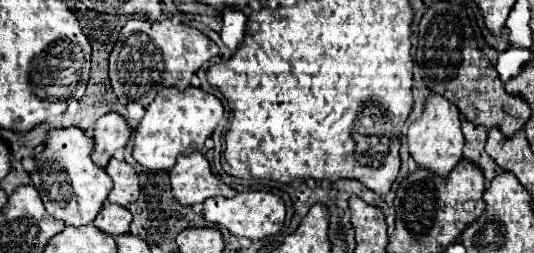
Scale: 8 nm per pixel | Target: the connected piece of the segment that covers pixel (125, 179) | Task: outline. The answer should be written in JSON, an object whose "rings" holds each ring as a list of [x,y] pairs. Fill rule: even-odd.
{"rings":[[[112,157],[110,163],[106,165],[106,171],[114,181],[114,187],[108,195],[110,203],[118,203],[118,205],[126,207],[128,203],[138,199],[138,195],[140,195],[138,173],[126,161],[118,161]]]}

